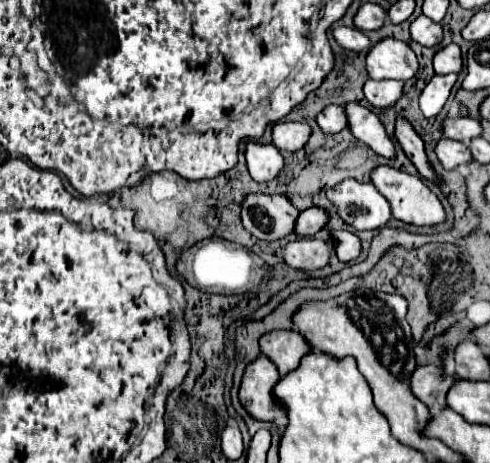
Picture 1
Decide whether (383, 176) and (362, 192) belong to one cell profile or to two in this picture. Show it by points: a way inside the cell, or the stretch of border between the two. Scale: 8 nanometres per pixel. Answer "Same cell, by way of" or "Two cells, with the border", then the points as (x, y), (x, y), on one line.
Two cells, with the border (371, 182), (374, 184), (374, 187), (376, 187), (376, 189), (378, 189), (378, 191), (384, 197), (386, 197), (388, 203), (390, 203), (393, 217)

